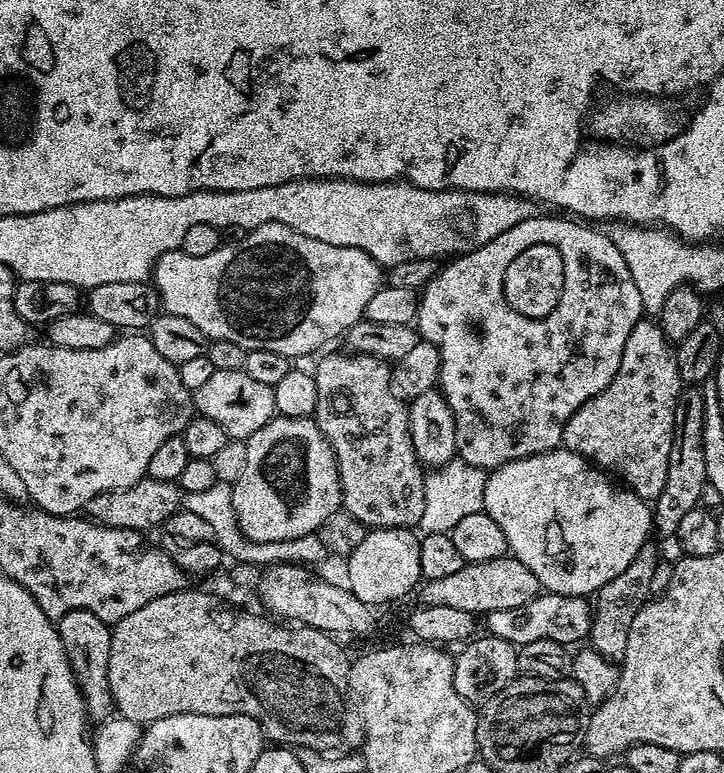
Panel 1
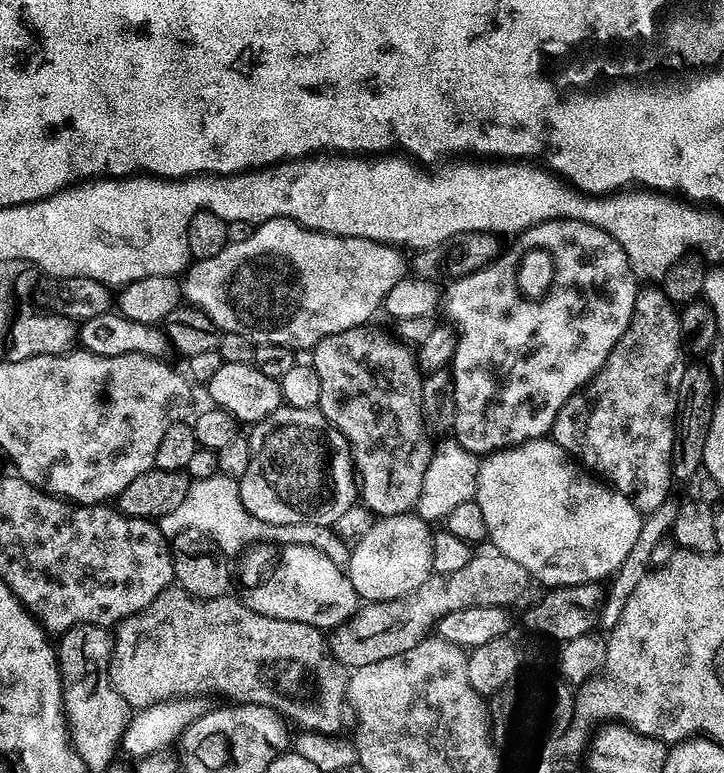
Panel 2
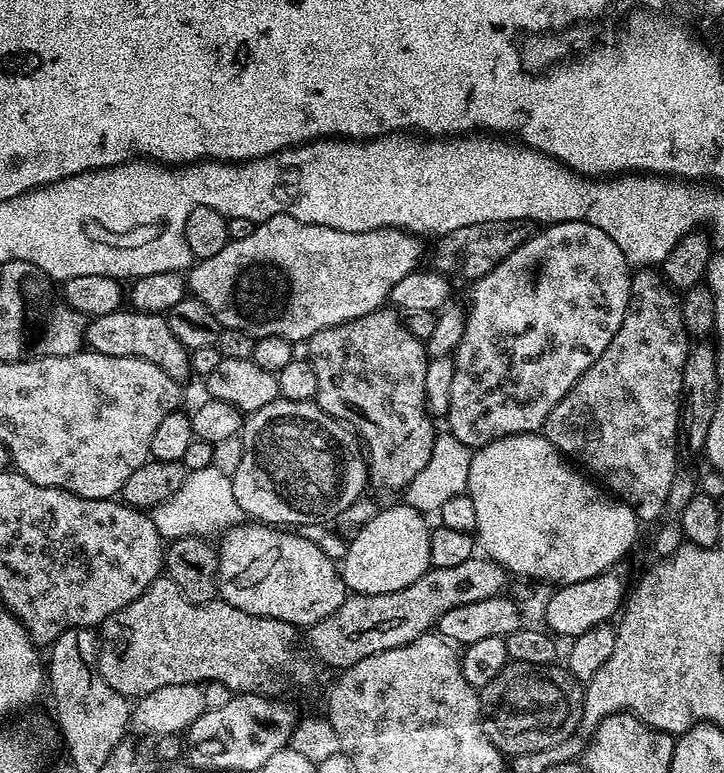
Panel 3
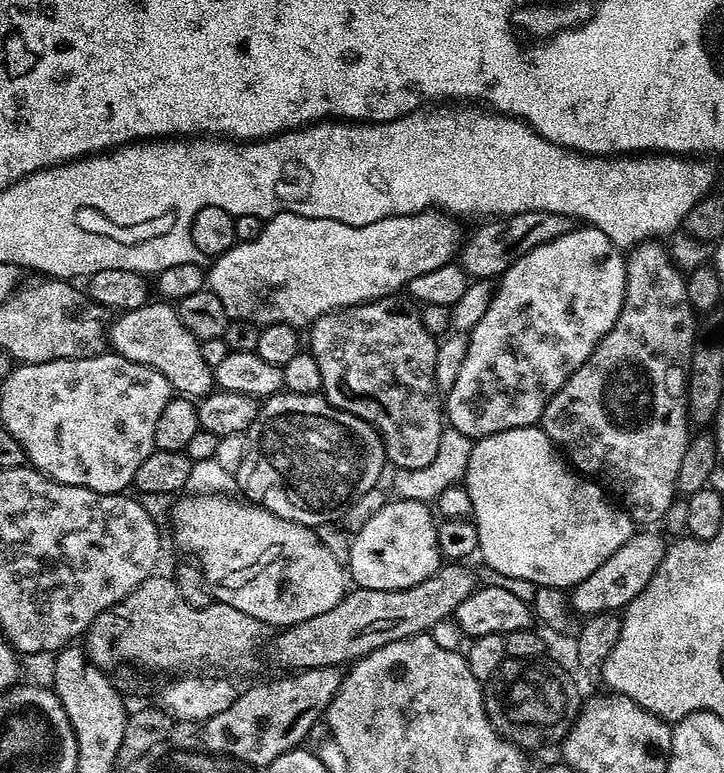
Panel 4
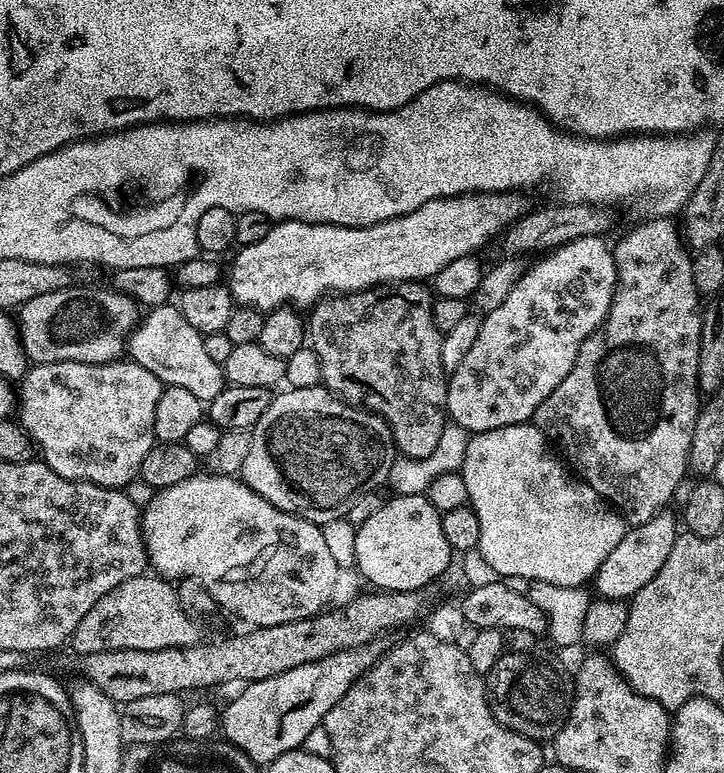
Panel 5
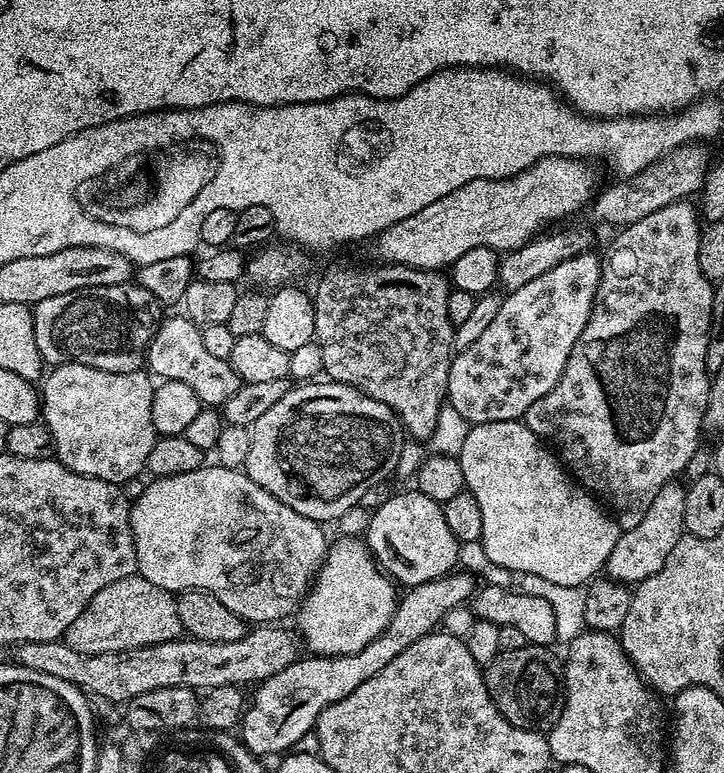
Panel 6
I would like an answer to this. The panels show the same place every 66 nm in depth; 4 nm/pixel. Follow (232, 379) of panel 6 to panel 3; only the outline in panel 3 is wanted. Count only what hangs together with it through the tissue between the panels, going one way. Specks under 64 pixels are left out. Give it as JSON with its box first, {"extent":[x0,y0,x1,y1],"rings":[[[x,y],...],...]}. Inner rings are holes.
{"extent":[86,310,190,382],"rings":[[[121,310],[97,316],[87,325],[86,344],[91,351],[98,354],[133,356],[146,362],[154,362],[154,366],[166,370],[170,378],[181,382],[187,381],[186,378],[189,379],[190,376],[189,349],[178,342],[178,338],[174,338],[174,330],[170,330],[167,319],[154,312]]]}

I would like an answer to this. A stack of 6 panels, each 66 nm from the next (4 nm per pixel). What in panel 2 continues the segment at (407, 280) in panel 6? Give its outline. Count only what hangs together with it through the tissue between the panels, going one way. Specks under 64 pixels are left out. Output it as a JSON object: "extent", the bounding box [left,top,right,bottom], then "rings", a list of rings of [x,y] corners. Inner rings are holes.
{"extent":[310,326,434,518],"rings":[[[361,326],[322,338],[310,352],[310,363],[318,374],[322,390],[318,410],[348,441],[358,473],[359,503],[370,509],[376,518],[412,512],[417,507],[423,475],[434,451],[433,441],[428,441],[430,436],[420,413],[418,393],[422,380],[418,375],[417,353],[395,335],[392,336],[375,332],[372,326]]]}

